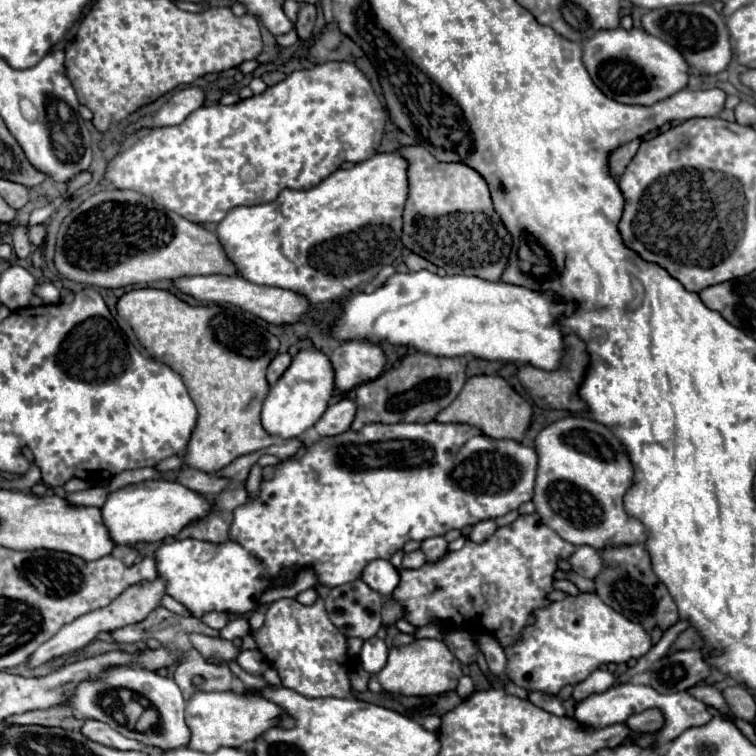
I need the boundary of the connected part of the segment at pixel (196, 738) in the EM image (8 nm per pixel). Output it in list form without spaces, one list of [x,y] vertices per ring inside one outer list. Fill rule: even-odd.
[[[196,692],[186,706],[186,720],[192,732],[192,740],[188,748],[200,752],[216,752],[222,746],[246,748],[250,746],[260,734],[278,726],[278,728],[292,728],[294,718],[284,712],[278,704],[270,702],[258,694],[238,694],[238,692]]]

